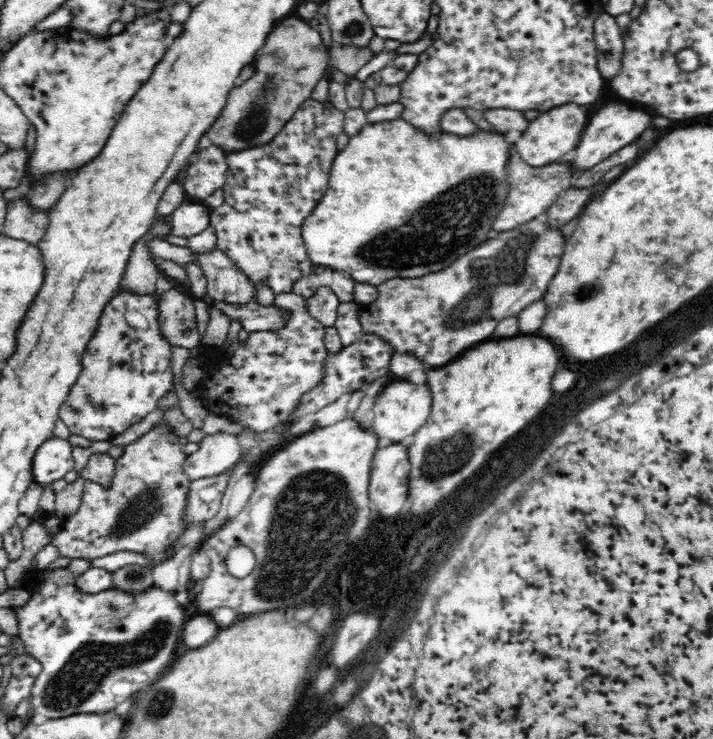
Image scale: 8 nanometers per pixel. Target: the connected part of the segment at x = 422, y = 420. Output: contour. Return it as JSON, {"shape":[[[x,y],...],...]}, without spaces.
{"shape":[[[401,379],[386,385],[374,404],[374,421],[371,430],[382,443],[402,443],[409,441],[413,434],[428,421],[432,410],[432,394],[428,384],[413,384]]]}

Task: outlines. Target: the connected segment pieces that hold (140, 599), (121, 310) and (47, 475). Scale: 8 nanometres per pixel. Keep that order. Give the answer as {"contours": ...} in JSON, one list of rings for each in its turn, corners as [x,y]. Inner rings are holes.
{"contours":[[[[66,566],[50,569],[37,578],[37,587],[28,602],[13,607],[25,652],[42,665],[42,672],[36,677],[29,696],[30,712],[49,719],[80,713],[105,713],[127,698],[136,697],[138,690],[146,690],[146,686],[166,670],[164,664],[172,662],[176,652],[172,648],[178,646],[186,624],[186,610],[176,601],[176,591],[152,585],[137,595],[114,587],[90,594],[76,587],[76,578],[78,575]]],[[[119,291],[102,310],[95,334],[87,342],[80,376],[76,379],[67,400],[59,409],[59,418],[70,433],[89,441],[111,441],[126,428],[140,422],[148,412],[157,408],[158,401],[174,391],[172,345],[161,335],[158,295],[134,294]]],[[[59,437],[40,444],[34,456],[32,480],[46,486],[75,470],[72,448],[67,439]]]]}

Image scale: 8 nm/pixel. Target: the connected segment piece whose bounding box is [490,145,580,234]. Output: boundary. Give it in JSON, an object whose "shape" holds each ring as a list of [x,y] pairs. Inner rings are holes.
{"shape":[[[514,145],[510,146],[510,162],[508,162],[508,183],[510,183],[510,193],[504,202],[504,208],[492,222],[493,234],[502,231],[514,230],[514,228],[530,222],[530,220],[540,216],[546,208],[558,198],[558,196],[572,186],[572,183],[580,172],[572,171],[571,161],[562,160],[558,163],[547,164],[543,167],[533,167],[520,158]]]}

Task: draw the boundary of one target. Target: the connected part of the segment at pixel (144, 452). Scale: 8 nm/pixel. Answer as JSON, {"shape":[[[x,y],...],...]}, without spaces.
{"shape":[[[162,420],[134,443],[123,447],[122,456],[116,460],[115,474],[110,486],[86,480],[78,512],[62,520],[63,528],[54,535],[51,542],[58,548],[60,558],[92,560],[114,552],[128,551],[146,555],[152,563],[160,564],[172,556],[173,544],[178,542],[178,537],[188,528],[182,515],[191,483],[183,469],[187,454],[177,440],[178,436]]]}

